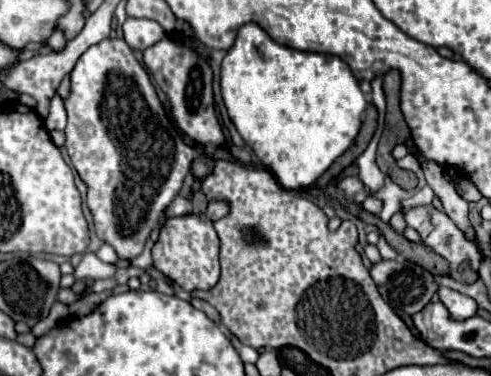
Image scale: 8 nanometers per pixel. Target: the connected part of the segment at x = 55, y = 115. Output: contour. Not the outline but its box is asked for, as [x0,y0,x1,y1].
[44,93,66,131]

